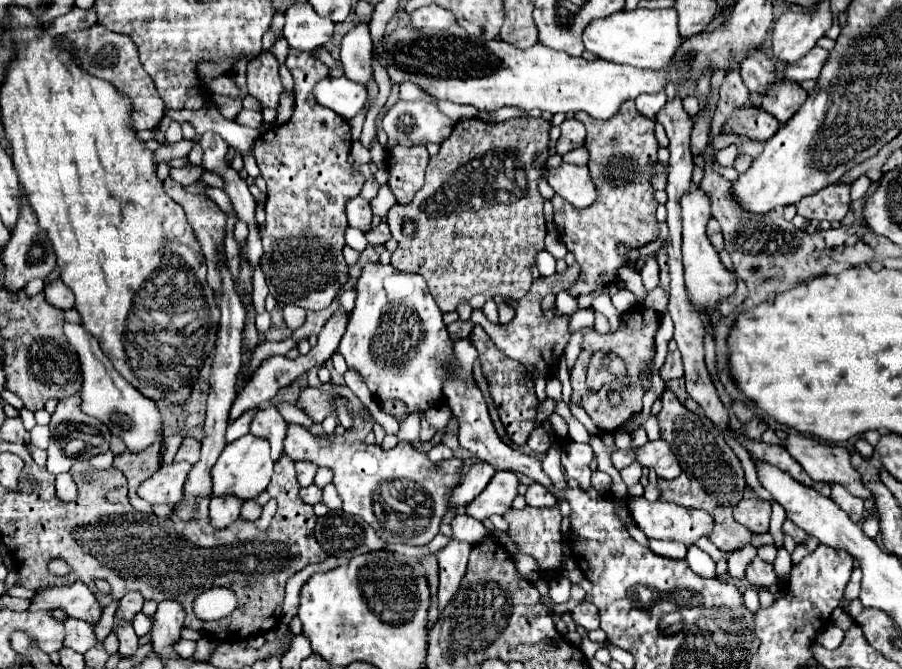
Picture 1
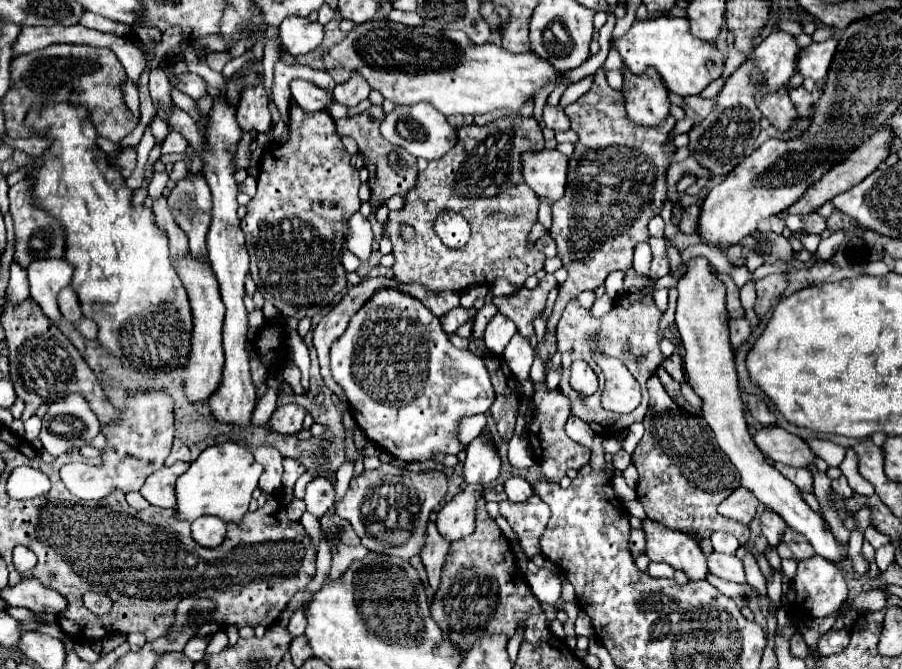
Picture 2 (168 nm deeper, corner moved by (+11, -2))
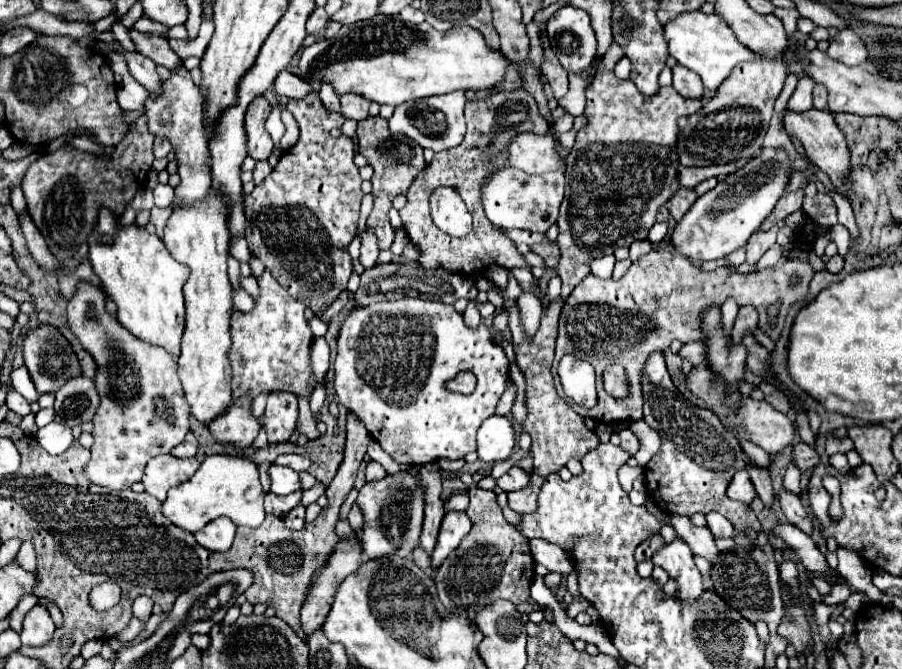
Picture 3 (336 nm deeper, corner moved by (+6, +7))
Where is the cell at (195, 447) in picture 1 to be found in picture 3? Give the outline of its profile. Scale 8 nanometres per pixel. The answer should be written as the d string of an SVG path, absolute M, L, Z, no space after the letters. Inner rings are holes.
M189 431L189 435L185 437L185 441L179 443L171 453L175 457L195 457L195 453L197 453L197 439L195 439L195 435Z

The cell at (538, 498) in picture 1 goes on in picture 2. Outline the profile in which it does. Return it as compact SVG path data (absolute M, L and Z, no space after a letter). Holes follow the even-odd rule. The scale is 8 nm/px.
M512 476L512 478L508 478L504 482L504 492L506 492L508 500L512 500L512 502L524 502L524 500L528 500L532 496L534 490L532 490L532 486L524 478Z

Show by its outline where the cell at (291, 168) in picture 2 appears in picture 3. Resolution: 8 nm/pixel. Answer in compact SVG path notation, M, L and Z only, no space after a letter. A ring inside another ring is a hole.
M319 95L289 99L287 105L295 105L301 137L295 147L281 155L263 183L245 197L249 219L245 239L249 251L271 271L291 297L305 303L313 313L321 313L347 289L353 271L347 247L357 237L363 197L361 175L359 167L353 163L353 139L333 135L343 125L341 113L327 111Z

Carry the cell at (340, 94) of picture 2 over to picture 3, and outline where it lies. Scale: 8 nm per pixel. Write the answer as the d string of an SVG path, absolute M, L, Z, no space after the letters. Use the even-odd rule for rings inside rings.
M345 93L341 95L341 115L347 117L347 119L355 119L355 121L361 121L365 119L369 113L369 99L365 99L363 95L357 95L357 93Z

